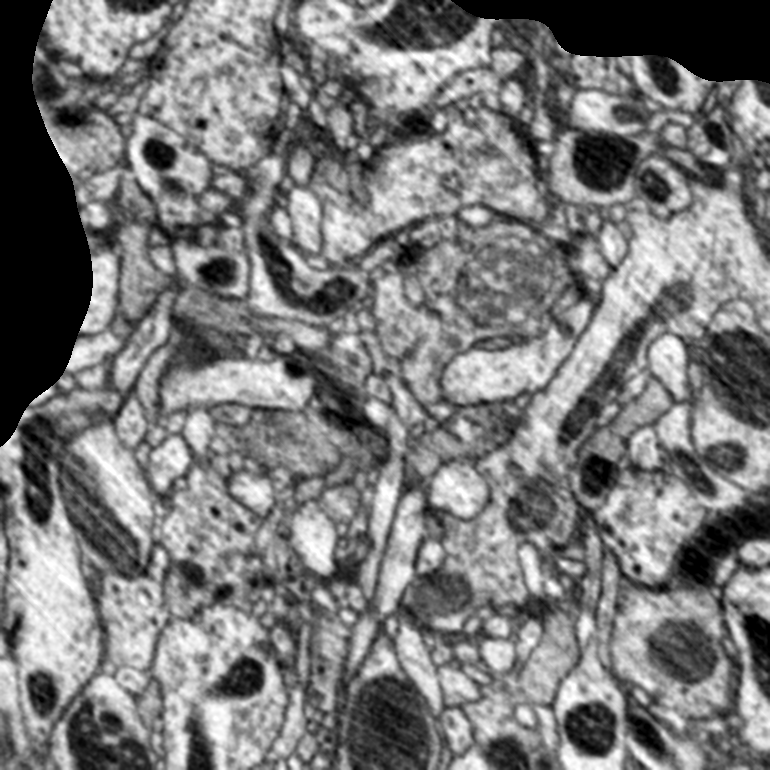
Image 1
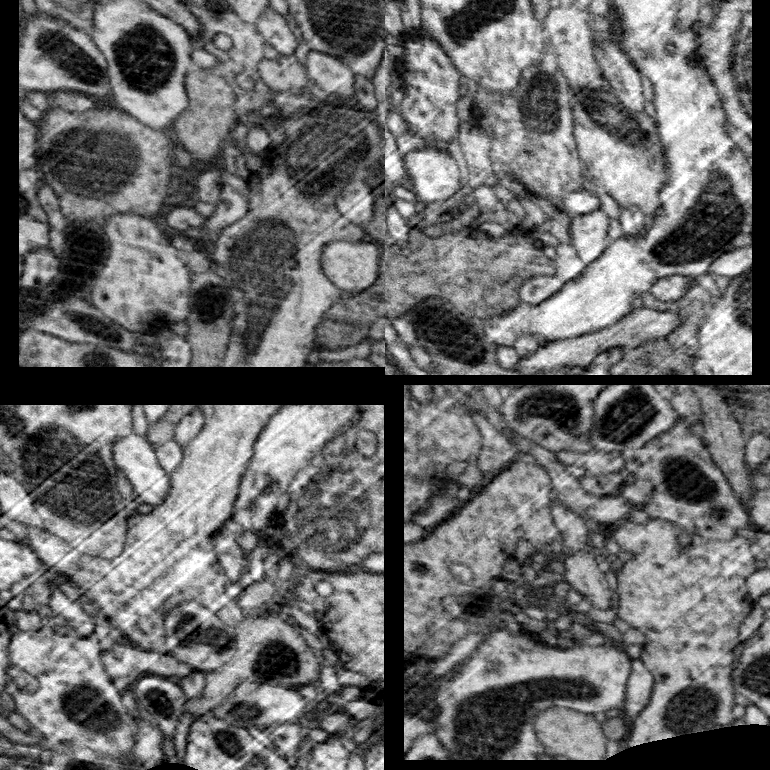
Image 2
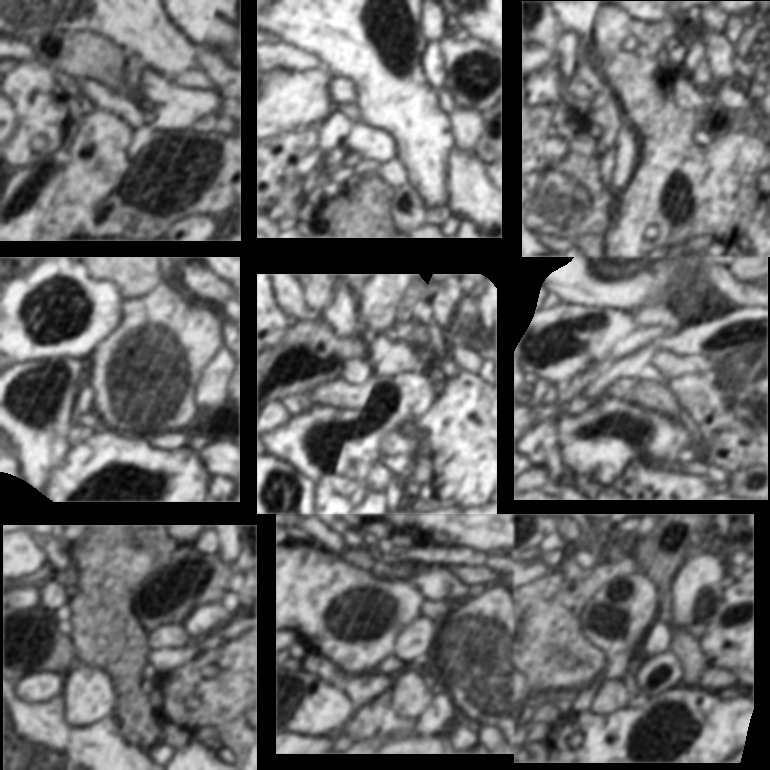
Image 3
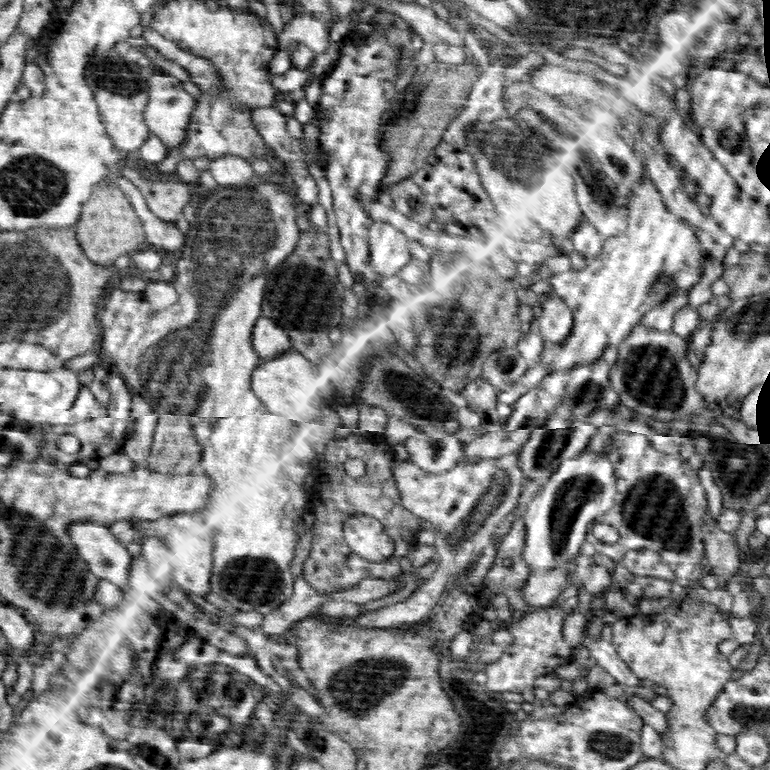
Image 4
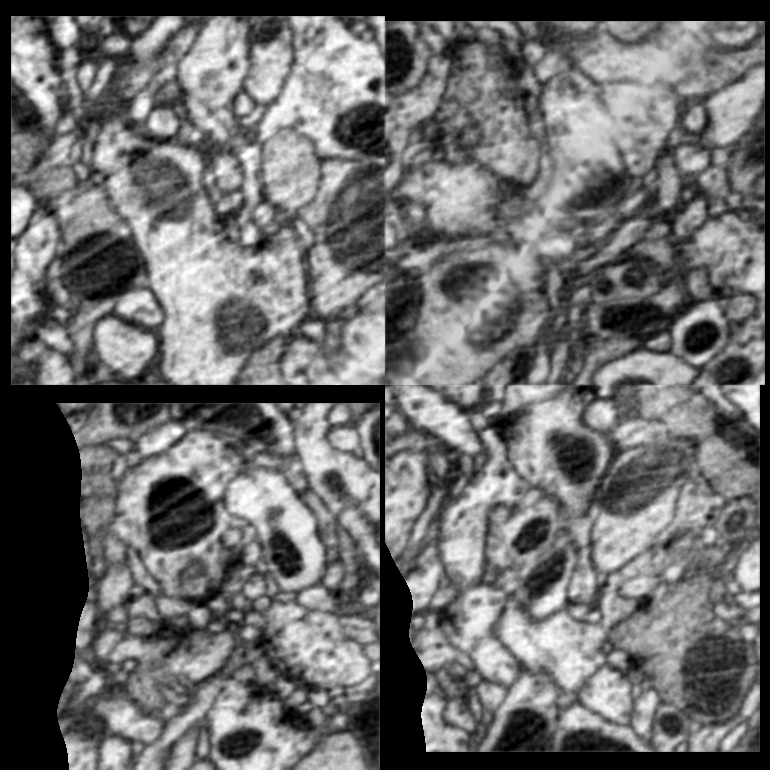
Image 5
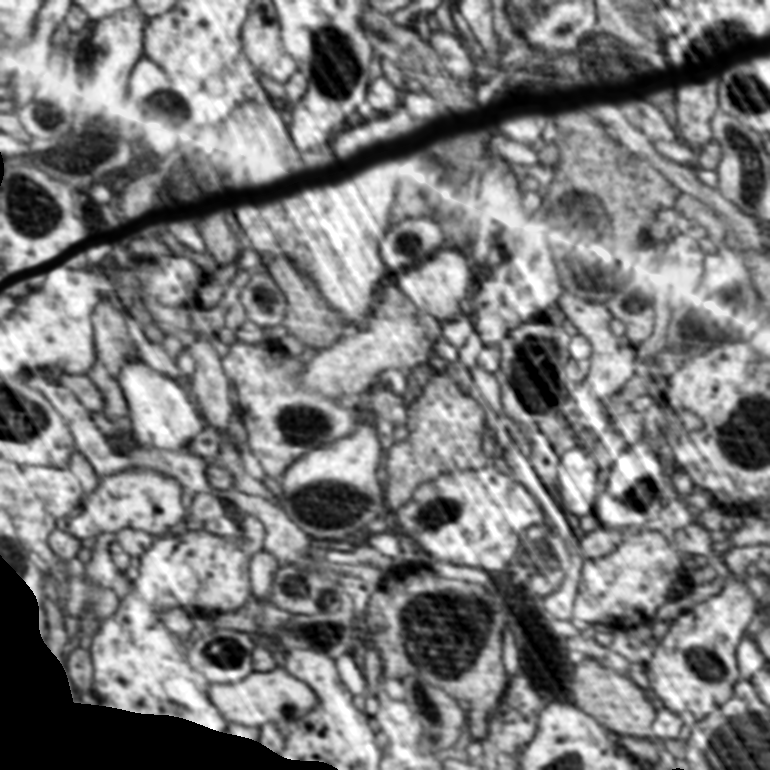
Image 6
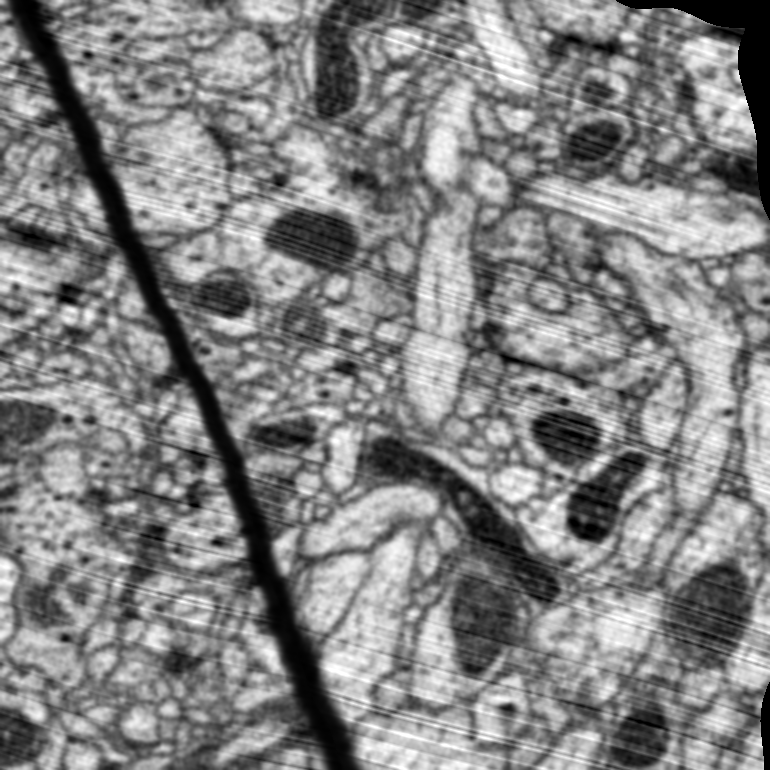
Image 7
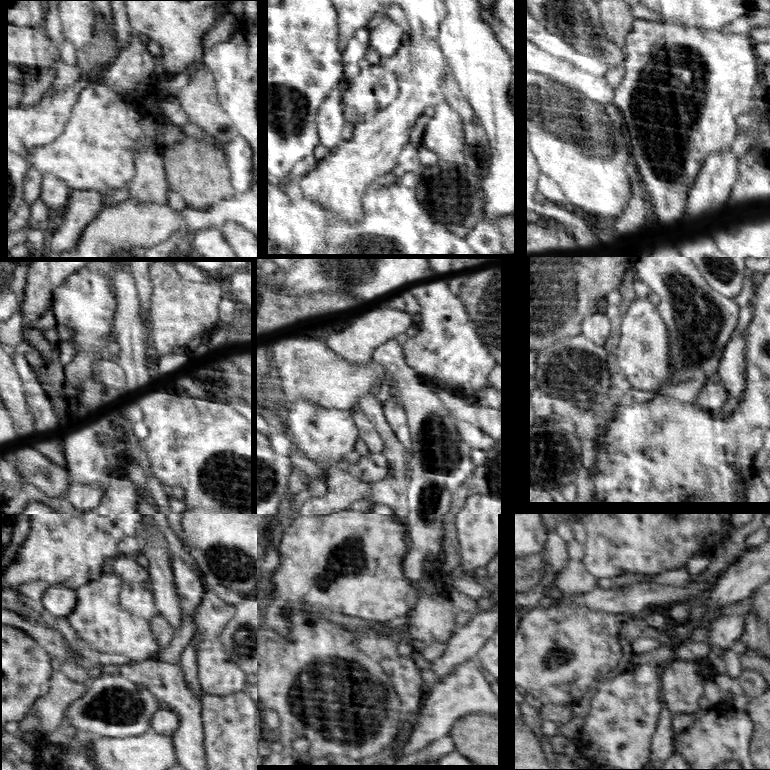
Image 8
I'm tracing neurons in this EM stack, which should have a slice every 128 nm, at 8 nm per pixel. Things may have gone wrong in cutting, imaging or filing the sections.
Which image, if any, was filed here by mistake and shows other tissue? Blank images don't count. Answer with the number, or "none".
7

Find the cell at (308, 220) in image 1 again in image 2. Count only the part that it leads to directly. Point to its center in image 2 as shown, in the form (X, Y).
(575, 533)

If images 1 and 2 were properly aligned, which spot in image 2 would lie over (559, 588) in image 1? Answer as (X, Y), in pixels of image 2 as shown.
(216, 194)

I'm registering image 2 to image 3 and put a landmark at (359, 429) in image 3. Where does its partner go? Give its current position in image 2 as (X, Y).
(664, 475)

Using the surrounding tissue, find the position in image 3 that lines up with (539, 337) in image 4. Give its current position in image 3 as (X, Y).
(399, 166)

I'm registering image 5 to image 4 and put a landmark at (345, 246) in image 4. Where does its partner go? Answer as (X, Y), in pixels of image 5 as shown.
(54, 217)

